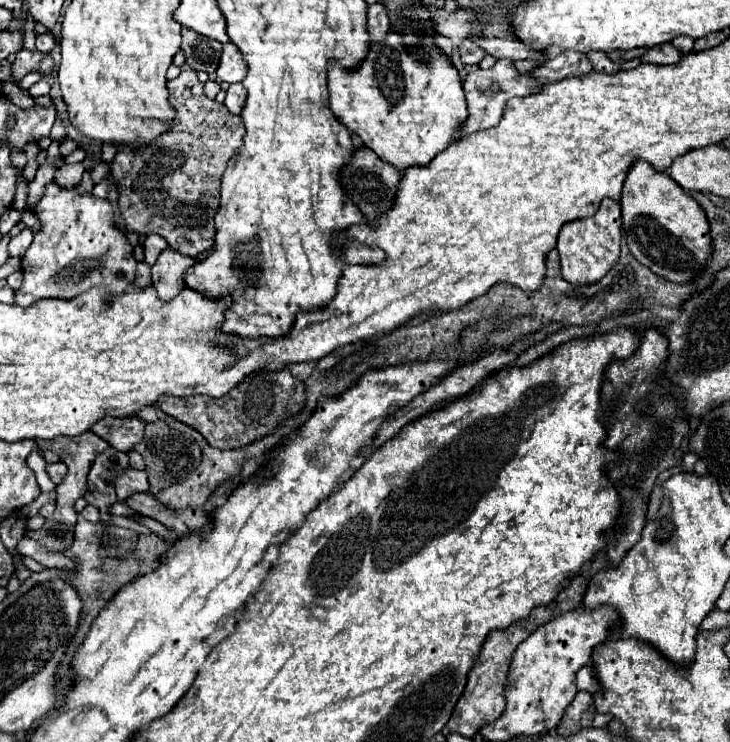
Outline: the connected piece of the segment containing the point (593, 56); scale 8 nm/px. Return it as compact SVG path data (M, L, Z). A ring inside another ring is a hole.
M601 51L589 53L587 57L589 57L589 61L593 63L593 69L599 71L599 73L617 73L617 71L621 71L621 65L609 61L609 57L607 57L605 53L601 53Z

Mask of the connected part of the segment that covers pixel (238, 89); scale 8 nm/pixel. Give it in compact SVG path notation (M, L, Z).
M241 83L229 85L229 89L227 89L227 97L225 97L225 105L227 105L227 109L229 109L231 113L239 115L241 109L243 109L245 99L247 99L247 91L245 91L245 87L243 87Z

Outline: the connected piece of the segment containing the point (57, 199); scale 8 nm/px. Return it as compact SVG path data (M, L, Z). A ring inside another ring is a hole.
M51 181L45 189L45 197L39 201L35 215L41 219L43 229L35 233L33 245L27 249L23 257L23 283L15 291L15 303L21 307L29 307L39 299L55 297L55 299L73 299L93 287L101 287L109 291L109 295L117 297L125 293L135 279L135 259L133 247L129 245L123 231L113 225L113 207L107 199L97 199L91 193L77 195L75 189L63 189L55 181Z

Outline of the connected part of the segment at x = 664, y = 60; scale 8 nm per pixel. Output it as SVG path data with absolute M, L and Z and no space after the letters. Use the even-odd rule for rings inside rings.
M661 43L661 47L647 49L647 53L641 57L641 61L653 63L653 65L671 65L671 63L679 63L681 57L683 57L681 51L675 51L675 47L671 43Z

